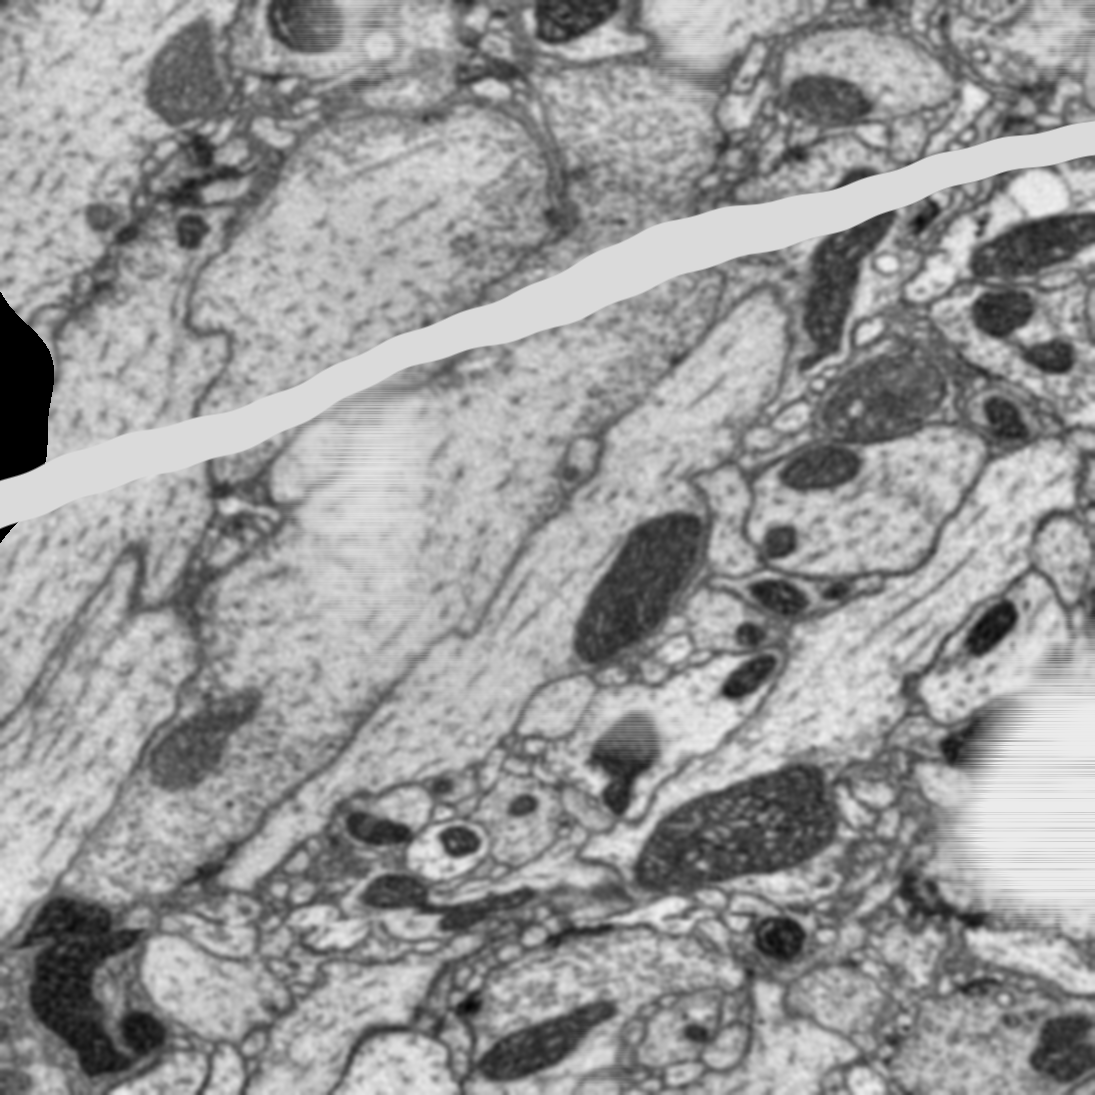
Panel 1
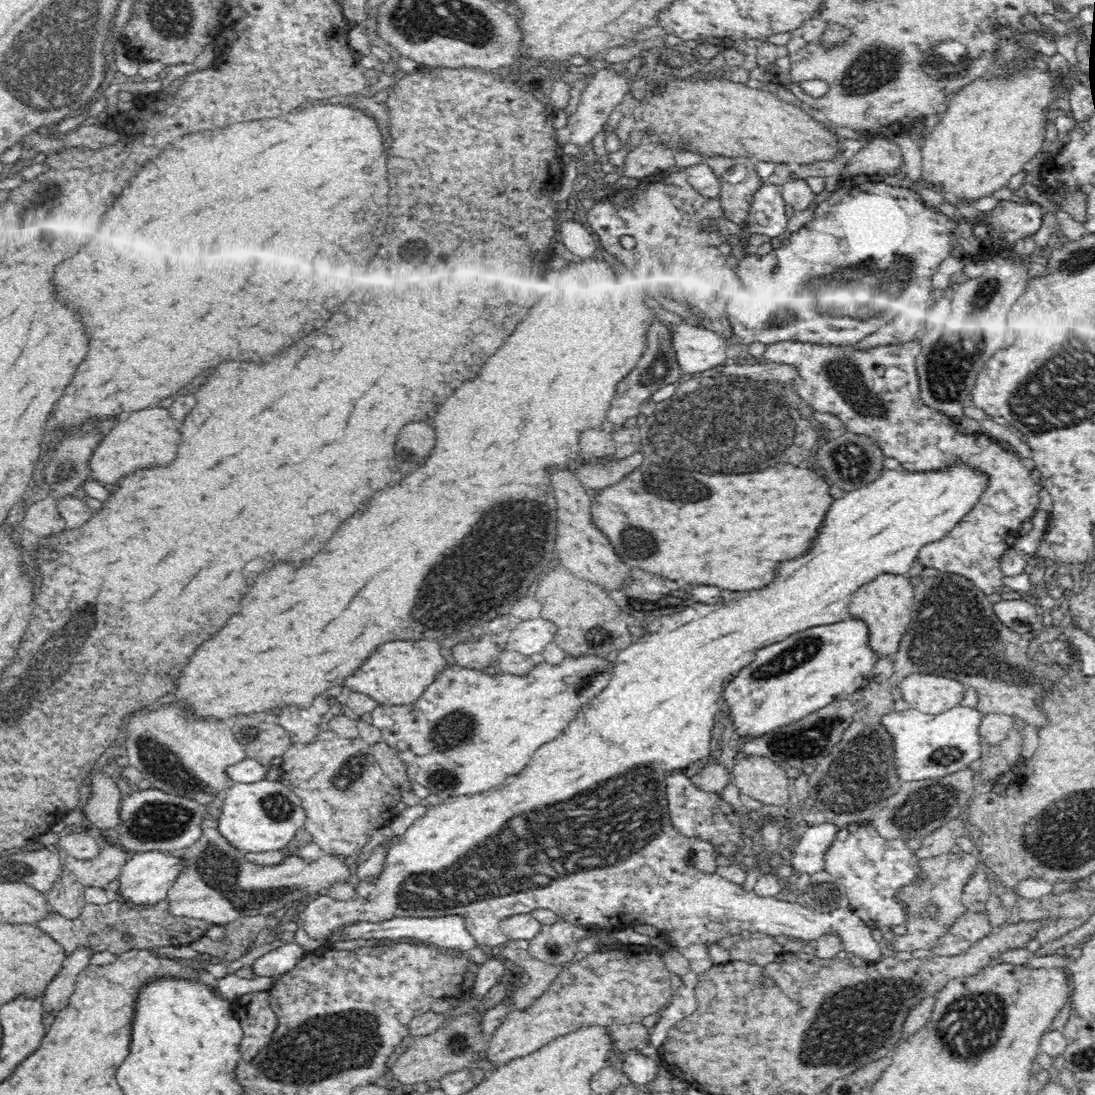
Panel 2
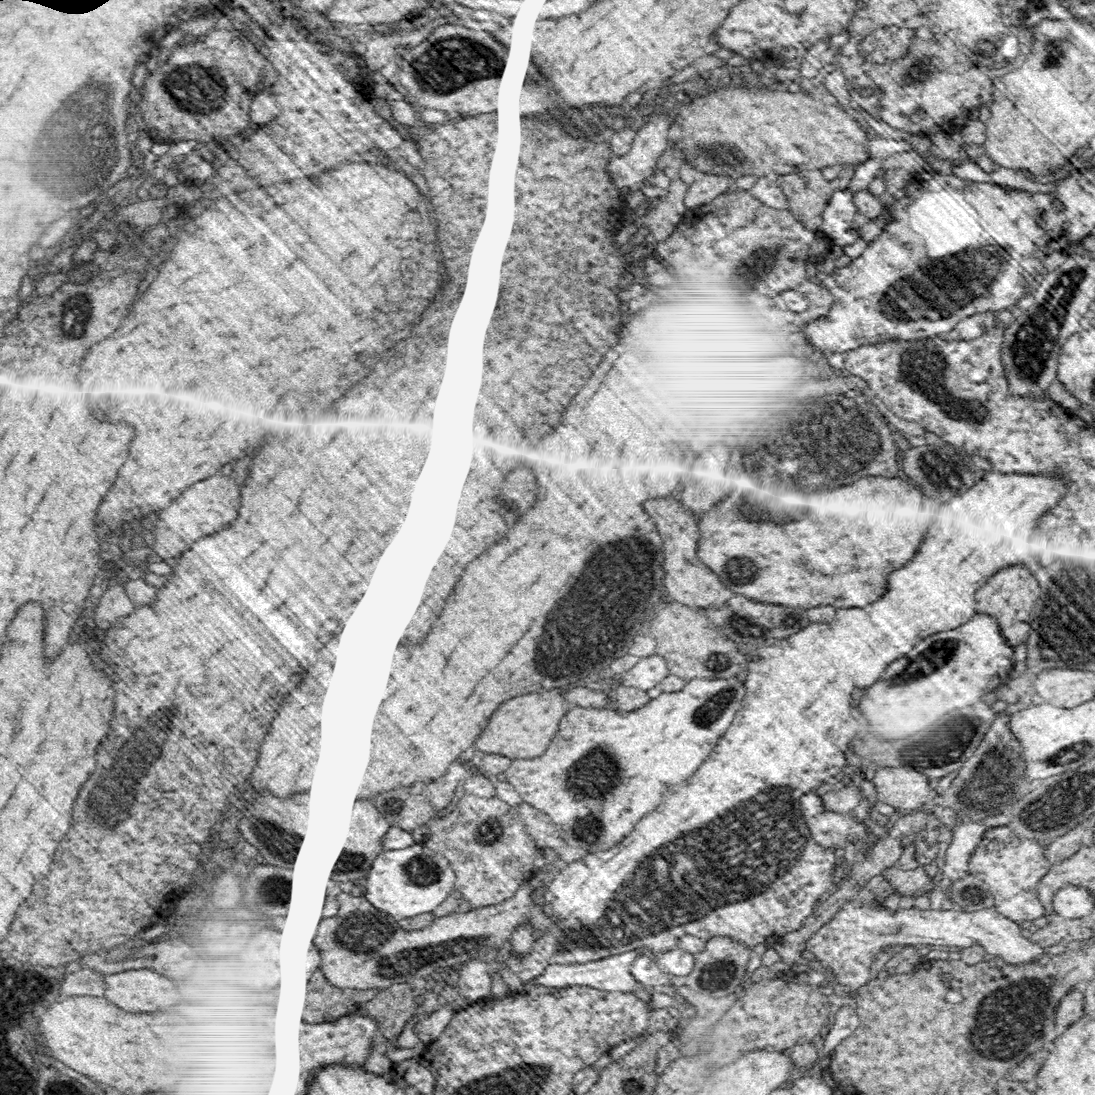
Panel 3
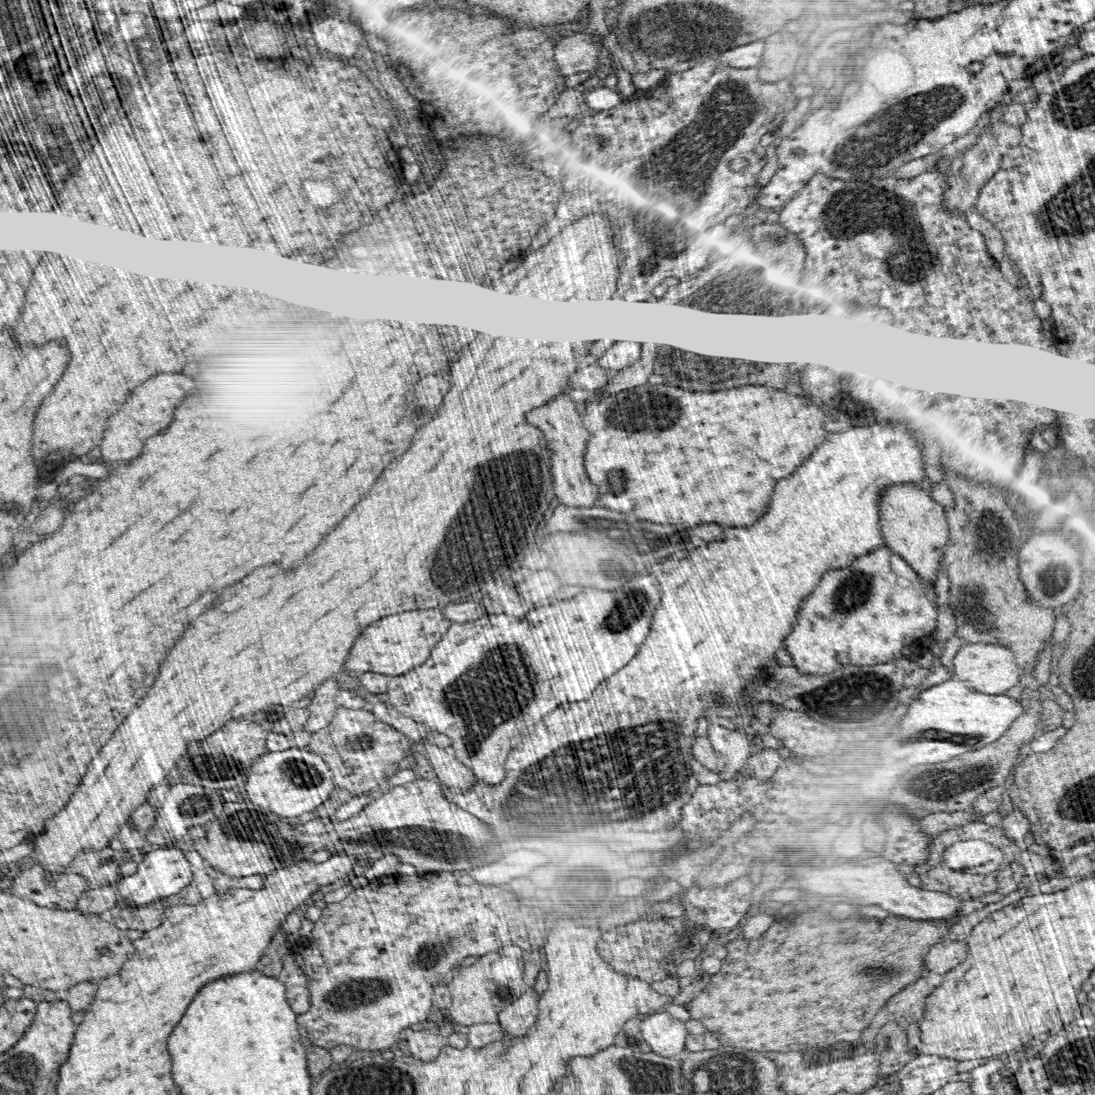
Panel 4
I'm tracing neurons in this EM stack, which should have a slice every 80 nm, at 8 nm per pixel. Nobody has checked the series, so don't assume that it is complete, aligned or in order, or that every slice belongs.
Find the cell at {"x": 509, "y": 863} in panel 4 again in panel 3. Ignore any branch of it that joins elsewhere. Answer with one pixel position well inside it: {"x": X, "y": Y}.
{"x": 612, "y": 974}

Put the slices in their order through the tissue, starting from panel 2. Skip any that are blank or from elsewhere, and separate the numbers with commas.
2, 3, 1, 4

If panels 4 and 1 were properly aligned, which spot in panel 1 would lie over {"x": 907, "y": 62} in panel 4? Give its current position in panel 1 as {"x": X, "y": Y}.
{"x": 1058, "y": 189}

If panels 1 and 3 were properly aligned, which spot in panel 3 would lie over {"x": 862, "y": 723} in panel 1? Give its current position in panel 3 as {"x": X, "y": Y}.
{"x": 823, "y": 740}

